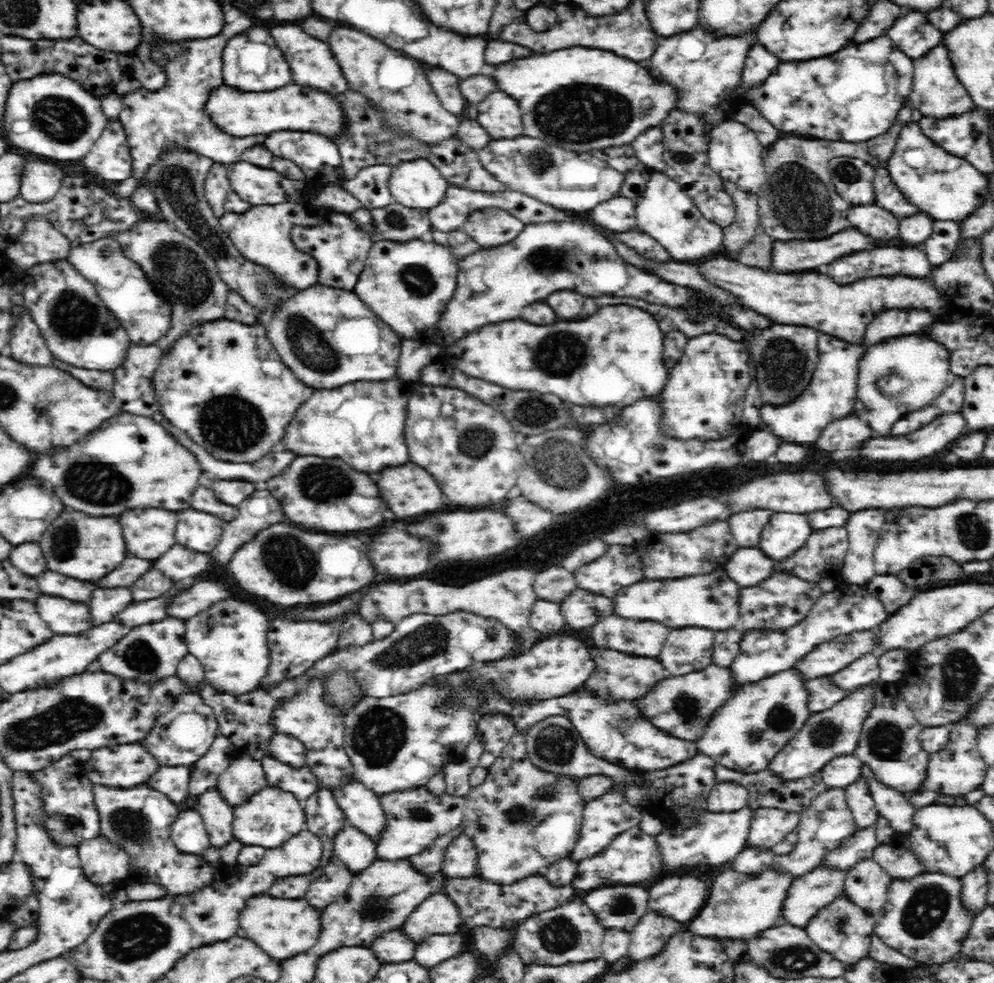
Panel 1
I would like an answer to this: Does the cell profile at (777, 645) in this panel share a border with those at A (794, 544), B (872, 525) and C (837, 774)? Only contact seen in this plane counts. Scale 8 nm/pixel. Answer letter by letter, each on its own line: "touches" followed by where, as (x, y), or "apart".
A: apart
B: touches (857, 584)
C: apart

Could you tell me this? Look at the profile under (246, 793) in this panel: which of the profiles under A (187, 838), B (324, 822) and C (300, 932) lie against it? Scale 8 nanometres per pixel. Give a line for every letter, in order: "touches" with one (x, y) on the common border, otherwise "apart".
A: apart
B: apart
C: apart

